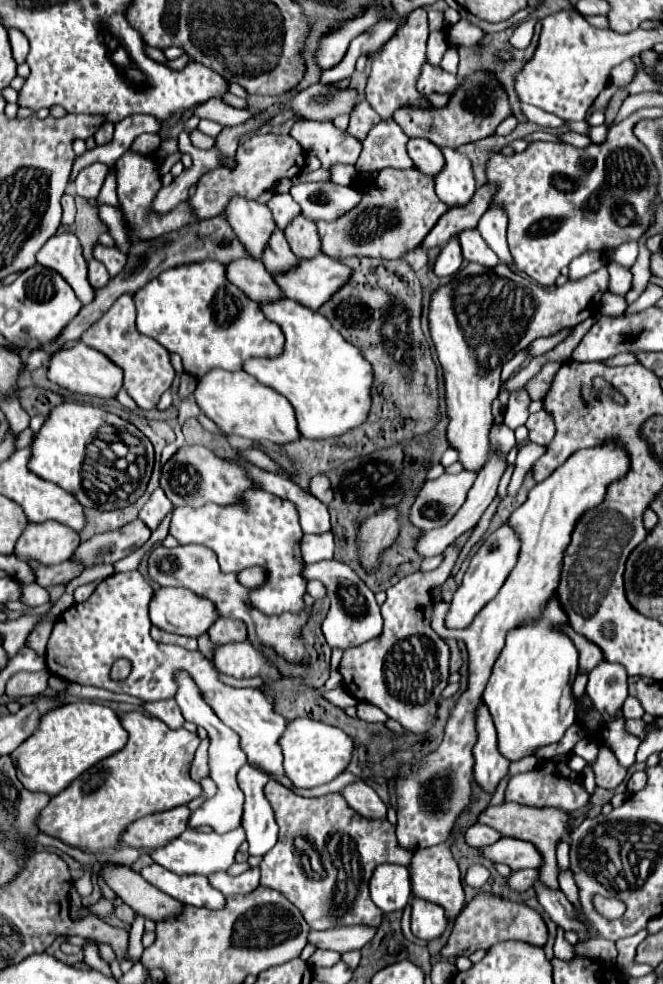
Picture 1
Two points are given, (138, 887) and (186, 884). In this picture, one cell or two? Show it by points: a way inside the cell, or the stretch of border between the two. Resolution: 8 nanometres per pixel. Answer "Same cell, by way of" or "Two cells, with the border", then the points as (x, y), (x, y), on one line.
Two cells, with the border (140, 873), (141, 877), (144, 877), (153, 887), (180, 901), (184, 906)

